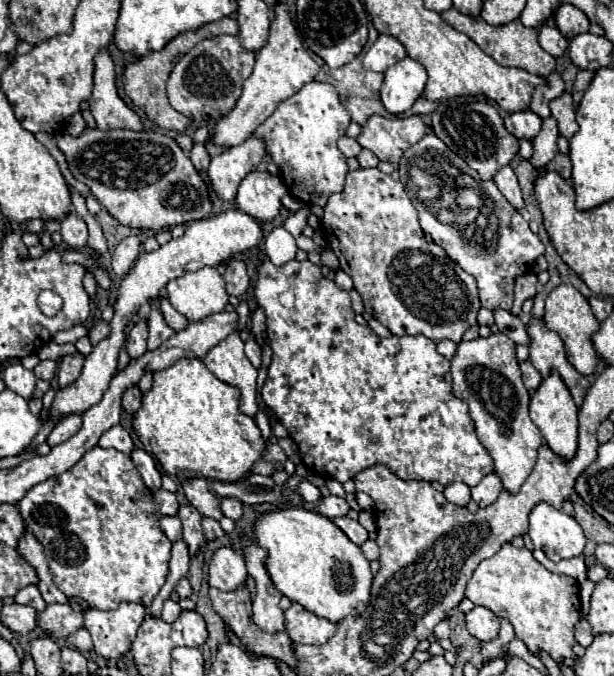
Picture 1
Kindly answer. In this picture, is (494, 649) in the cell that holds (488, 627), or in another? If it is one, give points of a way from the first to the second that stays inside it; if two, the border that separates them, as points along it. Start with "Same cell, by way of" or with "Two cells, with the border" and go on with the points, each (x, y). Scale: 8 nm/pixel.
Two cells, with the border (481, 643), (489, 642), (490, 640), (496, 639), (496, 636), (499, 634), (501, 619)

